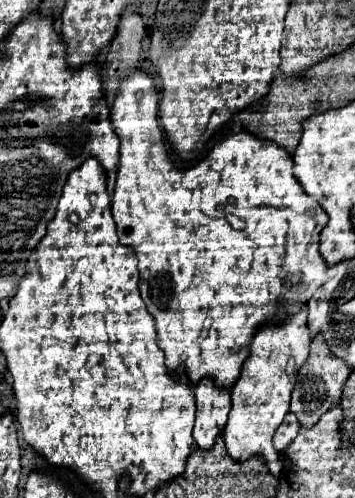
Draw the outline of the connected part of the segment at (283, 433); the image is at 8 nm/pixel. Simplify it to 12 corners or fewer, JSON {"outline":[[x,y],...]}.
{"outline":[[288,413],[284,423],[276,429],[274,447],[280,453],[296,439],[296,415]]}

